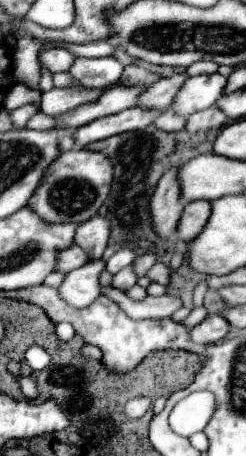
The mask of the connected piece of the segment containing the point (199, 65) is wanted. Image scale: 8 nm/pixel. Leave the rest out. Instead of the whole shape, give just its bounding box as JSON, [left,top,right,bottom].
[186,61,218,75]

